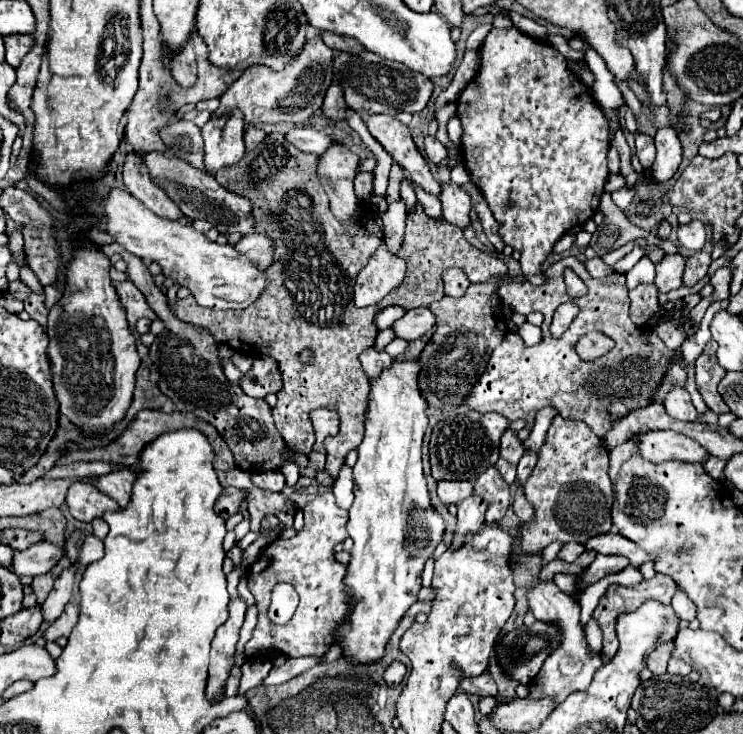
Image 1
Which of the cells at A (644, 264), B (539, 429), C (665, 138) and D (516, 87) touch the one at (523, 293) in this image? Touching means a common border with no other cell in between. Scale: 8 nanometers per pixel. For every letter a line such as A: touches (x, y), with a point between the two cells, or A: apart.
A: touches (625, 283)
B: touches (540, 409)
C: apart
D: touches (533, 283)

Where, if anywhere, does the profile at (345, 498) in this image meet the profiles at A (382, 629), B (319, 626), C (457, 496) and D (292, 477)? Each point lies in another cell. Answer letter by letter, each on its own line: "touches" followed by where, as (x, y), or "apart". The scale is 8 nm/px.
A: touches (353, 488)
B: touches (336, 502)
C: apart
D: apart

